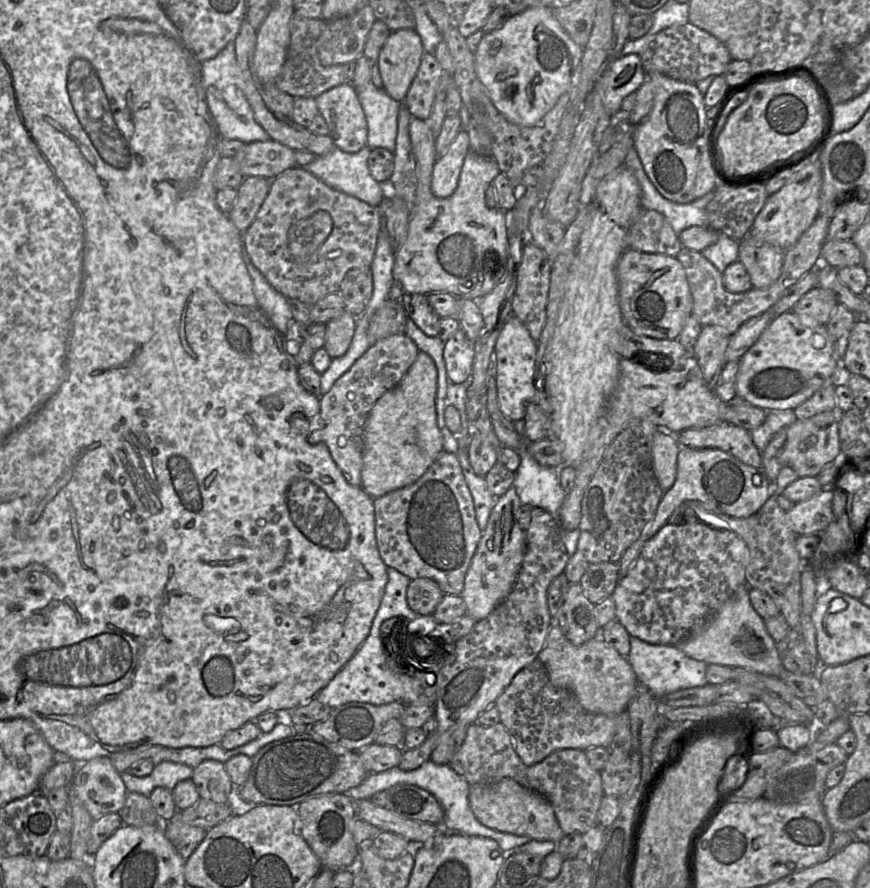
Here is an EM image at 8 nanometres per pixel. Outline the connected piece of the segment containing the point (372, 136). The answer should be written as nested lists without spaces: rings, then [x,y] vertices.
[[[369,82],[365,86],[356,88],[356,91],[367,121],[368,147],[370,149],[385,148],[394,153],[396,149],[396,139],[398,133],[398,116],[403,102],[394,100],[384,89],[377,88],[373,82]]]

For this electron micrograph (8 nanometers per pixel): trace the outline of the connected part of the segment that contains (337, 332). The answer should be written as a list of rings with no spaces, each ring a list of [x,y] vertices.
[[[346,310],[326,323],[324,348],[332,359],[346,353],[355,332],[355,323],[356,318]]]

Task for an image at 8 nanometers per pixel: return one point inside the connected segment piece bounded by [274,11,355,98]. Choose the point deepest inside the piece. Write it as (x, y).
(303, 75)

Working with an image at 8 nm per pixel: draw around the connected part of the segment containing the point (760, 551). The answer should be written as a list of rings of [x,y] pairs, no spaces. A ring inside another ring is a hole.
[[[770,495],[757,512],[746,518],[733,518],[721,514],[697,501],[684,501],[673,511],[667,523],[673,525],[703,523],[718,530],[736,533],[747,547],[745,580],[748,587],[767,593],[777,604],[790,628],[800,627],[800,576],[804,561],[800,559],[795,546],[798,536],[789,526],[786,511],[780,508],[775,495]]]

